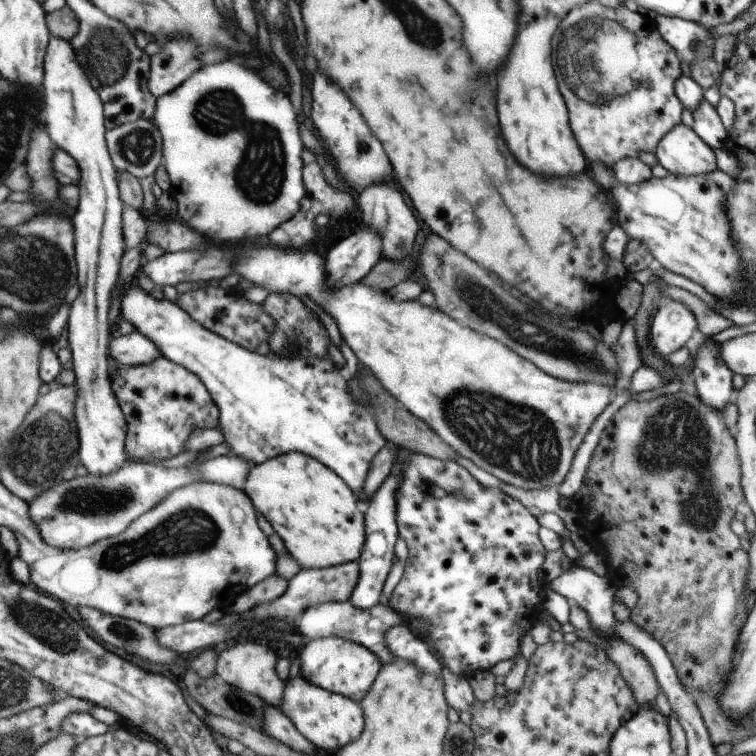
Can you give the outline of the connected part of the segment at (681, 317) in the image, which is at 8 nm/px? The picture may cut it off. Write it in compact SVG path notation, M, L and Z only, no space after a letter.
M674 300L659 307L650 319L649 344L655 354L664 360L671 352L686 345L693 330L697 328L691 310Z

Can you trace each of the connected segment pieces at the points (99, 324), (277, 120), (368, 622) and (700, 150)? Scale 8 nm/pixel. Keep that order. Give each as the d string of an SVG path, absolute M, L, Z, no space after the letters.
M51 35L49 48L46 54L46 79L44 82L45 110L41 117L47 124L47 132L55 140L56 146L69 152L83 172L83 178L79 180L81 200L75 220L75 248L79 252L79 284L81 284L81 296L75 300L71 308L71 318L68 318L68 346L73 353L73 370L75 372L75 388L78 399L75 400L75 422L79 424L80 449L79 458L88 467L89 474L95 476L109 476L119 471L127 464L129 457L126 451L128 438L128 420L119 404L112 384L112 359L110 357L109 340L113 335L109 332L109 306L111 306L111 292L113 286L119 280L122 271L122 258L126 254L126 234L124 232L125 202L122 200L120 186L117 182L117 172L111 158L110 149L106 141L106 106L101 94L91 81L90 74L79 64L78 52L71 40L57 38Z
M244 58L203 66L177 90L159 97L155 122L165 140L165 160L178 202L179 217L212 240L267 238L299 210L305 189L301 184L301 150L295 112L289 95L279 92L258 72L247 68Z
M348 600L342 603L329 601L307 608L302 615L294 620L293 624L300 634L310 639L339 637L364 645L378 656L382 664L387 664L387 662L393 662L395 657L385 646L385 634L391 626L397 626L401 623L401 618L397 613L396 610L389 608L386 601L379 602L367 610L355 608Z
M682 123L663 136L653 154L657 163L674 175L703 176L718 170L714 150Z

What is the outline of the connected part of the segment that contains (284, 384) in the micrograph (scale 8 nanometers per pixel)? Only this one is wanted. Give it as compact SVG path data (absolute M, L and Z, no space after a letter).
M138 285L129 286L124 296L124 320L131 322L137 331L153 340L169 360L195 372L210 389L220 410L218 427L223 430L225 440L231 446L231 456L241 456L254 467L289 452L306 453L332 469L361 503L367 504L368 500L363 496L363 482L372 458L385 446L385 440L377 430L370 408L357 406L347 394L345 384L349 380L340 376L341 368L333 366L329 354L323 358L277 358L265 354L264 350L251 352L211 332L177 303L165 298L156 299L151 291L145 292Z

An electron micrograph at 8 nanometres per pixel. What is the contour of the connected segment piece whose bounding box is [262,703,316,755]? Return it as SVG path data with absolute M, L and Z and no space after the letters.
M269 703L265 706L262 731L289 746L293 752L301 752L301 754L309 752L309 755L315 753L316 748L297 732L297 729L284 711L281 708L275 708Z

